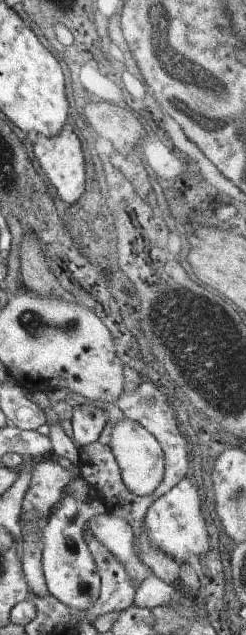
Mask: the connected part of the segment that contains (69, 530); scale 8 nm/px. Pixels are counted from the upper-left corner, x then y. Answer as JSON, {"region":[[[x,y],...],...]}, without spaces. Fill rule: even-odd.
{"region":[[[67,494],[62,497],[57,510],[50,513],[42,530],[42,569],[48,591],[69,608],[83,609],[83,616],[85,610],[95,604],[100,593],[100,574],[93,555],[87,548],[84,532],[93,516],[108,511],[101,498],[94,497],[91,502],[81,502],[75,496]]]}

